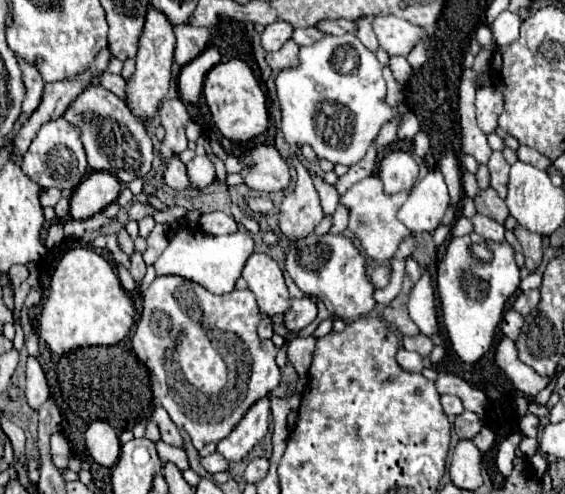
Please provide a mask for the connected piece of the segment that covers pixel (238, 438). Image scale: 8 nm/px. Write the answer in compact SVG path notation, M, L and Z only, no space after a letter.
M267 398L257 400L249 408L249 412L245 412L237 428L233 428L233 432L217 444L217 452L225 456L229 462L243 460L253 450L253 446L267 434L269 416L271 416L269 400Z

